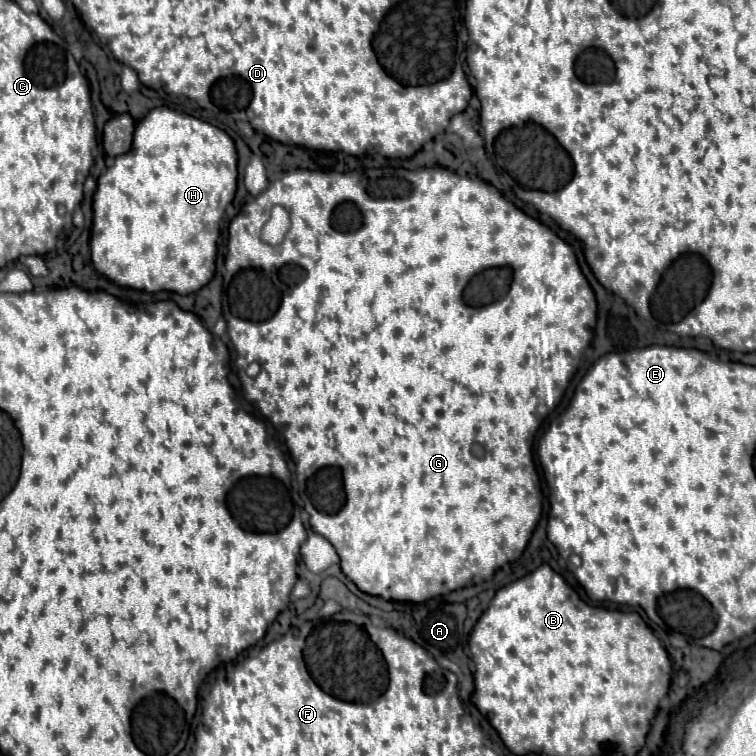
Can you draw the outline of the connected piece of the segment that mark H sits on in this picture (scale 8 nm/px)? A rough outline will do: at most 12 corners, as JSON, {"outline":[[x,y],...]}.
{"outline":[[152,108],[94,194],[92,262],[190,294],[216,272],[236,144]]}

